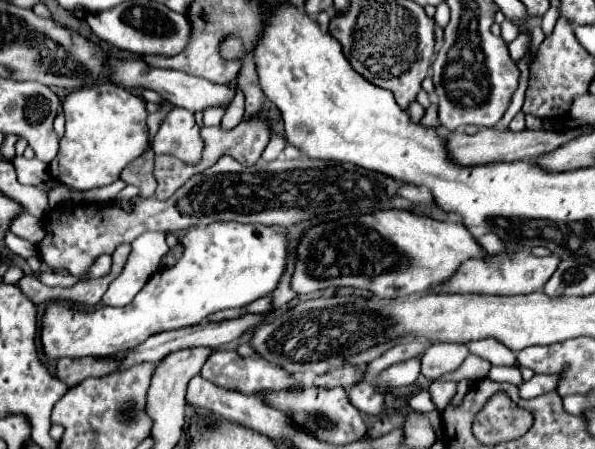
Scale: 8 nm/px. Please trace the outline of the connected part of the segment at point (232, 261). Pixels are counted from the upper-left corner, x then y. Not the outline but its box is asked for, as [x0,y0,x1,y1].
[41,223,287,359]

